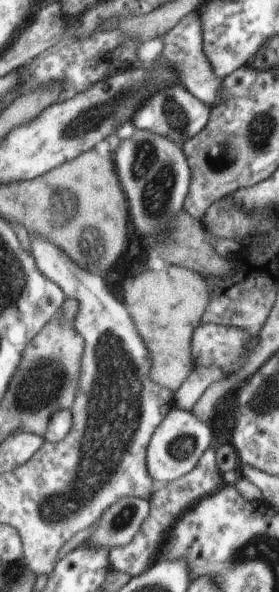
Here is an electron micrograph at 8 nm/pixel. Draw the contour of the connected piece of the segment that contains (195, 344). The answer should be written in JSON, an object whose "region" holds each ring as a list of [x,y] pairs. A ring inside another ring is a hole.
{"region":[[[211,323],[199,326],[191,339],[191,365],[215,365],[225,375],[232,376],[245,361],[247,353],[255,349],[259,343],[257,339],[237,327]]]}

